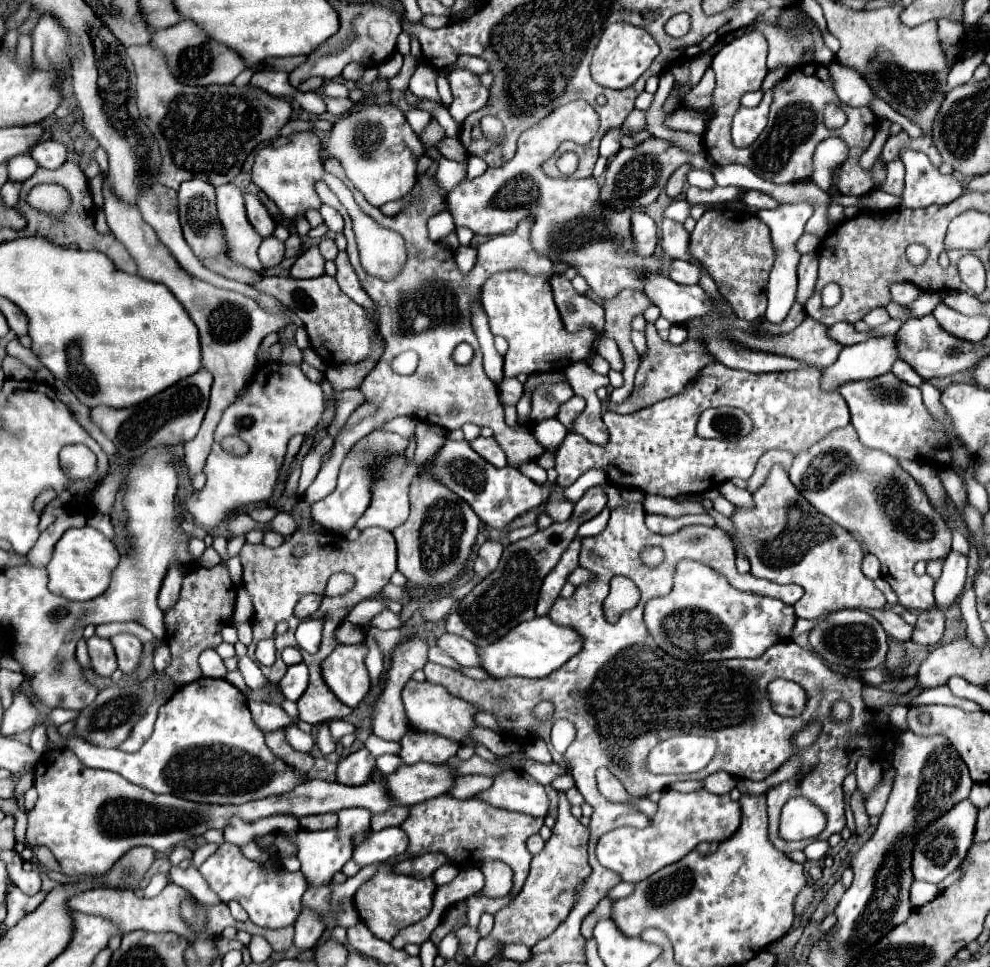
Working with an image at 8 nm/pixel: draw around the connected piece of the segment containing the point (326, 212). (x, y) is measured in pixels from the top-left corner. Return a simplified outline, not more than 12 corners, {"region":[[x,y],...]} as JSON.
{"region":[[322,206],[324,224],[328,230],[340,234],[344,218],[334,208]]}

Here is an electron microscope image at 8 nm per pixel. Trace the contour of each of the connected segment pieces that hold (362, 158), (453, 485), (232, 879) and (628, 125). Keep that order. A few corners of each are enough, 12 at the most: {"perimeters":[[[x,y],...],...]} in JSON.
{"perimeters":[[[396,106],[334,124],[338,158],[370,204],[414,188],[424,144]],[[446,440],[428,472],[496,530],[550,498],[518,468]],[[224,842],[200,868],[262,928],[298,920],[306,876]],[[634,110],[622,128],[628,132],[644,130],[644,112]]]}

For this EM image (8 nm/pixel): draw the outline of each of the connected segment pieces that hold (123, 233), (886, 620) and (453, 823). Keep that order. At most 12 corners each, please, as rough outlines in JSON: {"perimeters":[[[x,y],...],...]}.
{"perimeters":[[[106,190],[106,222],[138,276],[168,286],[200,330],[210,406],[184,444],[202,472],[262,338],[290,324],[188,274],[136,206]],[[888,608],[866,610],[888,636],[910,640],[912,626]],[[476,798],[412,806],[405,855],[500,860],[522,890],[542,818]]]}

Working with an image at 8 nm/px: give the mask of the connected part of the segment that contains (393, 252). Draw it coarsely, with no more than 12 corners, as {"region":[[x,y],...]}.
{"region":[[326,182],[354,222],[360,260],[372,276],[394,278],[406,262],[400,234],[378,226],[344,198],[344,182]]}

